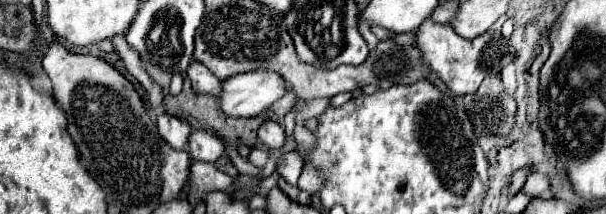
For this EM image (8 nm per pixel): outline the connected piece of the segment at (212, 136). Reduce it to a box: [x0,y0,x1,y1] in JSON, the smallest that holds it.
[188,130,226,162]

